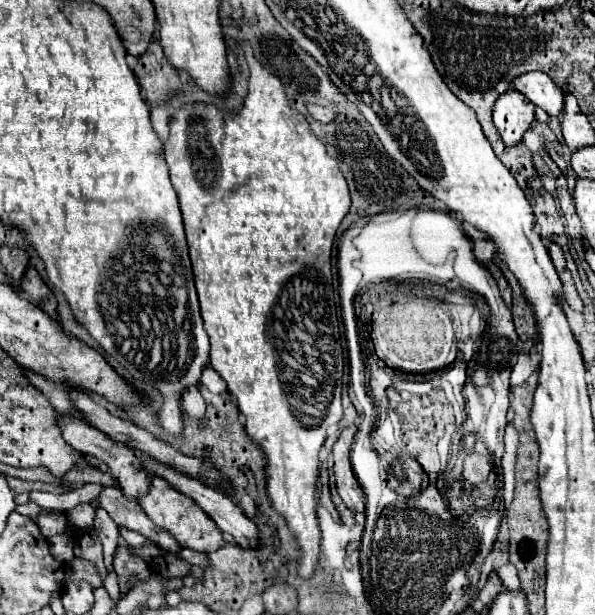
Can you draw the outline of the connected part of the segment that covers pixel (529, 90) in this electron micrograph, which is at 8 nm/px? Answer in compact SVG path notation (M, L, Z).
M525 72L513 78L513 88L527 96L535 106L543 108L549 116L561 116L563 92L545 72Z

